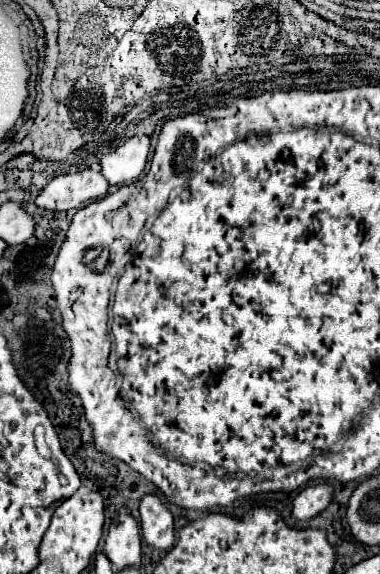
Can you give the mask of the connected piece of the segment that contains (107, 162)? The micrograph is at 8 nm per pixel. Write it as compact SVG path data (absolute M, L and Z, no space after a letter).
M135 135L101 159L103 177L113 187L131 183L143 173L147 165L147 155L149 155L149 137Z

